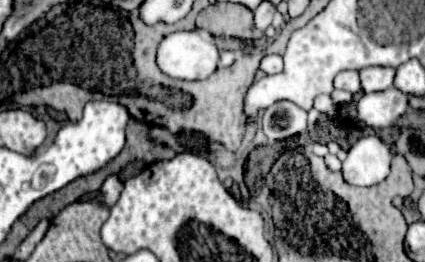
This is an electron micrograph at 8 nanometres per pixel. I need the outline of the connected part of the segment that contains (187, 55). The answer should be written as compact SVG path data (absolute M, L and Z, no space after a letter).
M198 30L174 32L160 42L156 64L170 78L204 80L216 70L218 48L212 36Z

